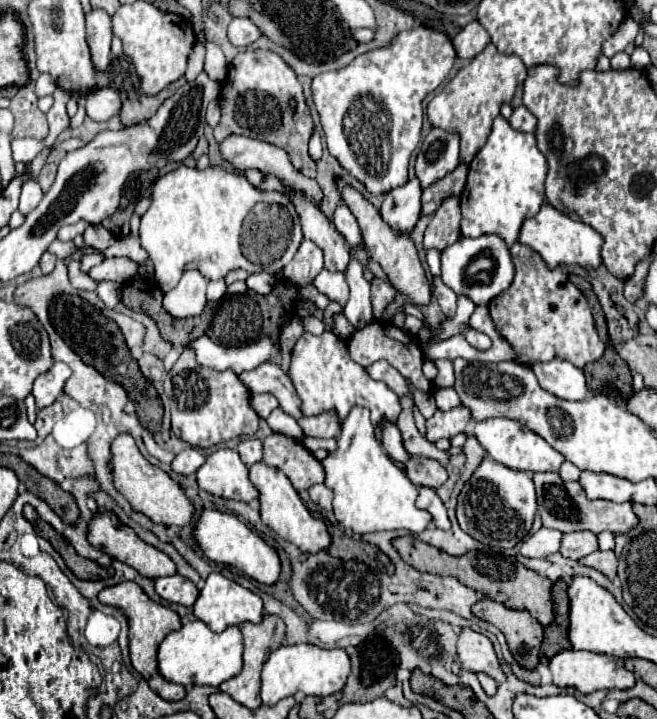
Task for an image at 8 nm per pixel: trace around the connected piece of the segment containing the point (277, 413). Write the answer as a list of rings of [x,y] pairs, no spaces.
[[[276,408],[272,410],[272,414],[268,416],[268,424],[274,432],[280,432],[280,434],[286,434],[290,438],[296,438],[296,440],[302,440],[304,438],[304,432],[300,430],[296,418],[292,418],[290,414],[286,414],[282,408]]]

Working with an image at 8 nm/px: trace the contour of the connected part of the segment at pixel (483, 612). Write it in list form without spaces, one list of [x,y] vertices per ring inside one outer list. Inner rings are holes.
[[[484,598],[472,606],[472,614],[494,624],[500,632],[504,632],[510,652],[522,666],[538,666],[540,644],[544,636],[542,626],[536,618],[530,616],[528,610],[512,610],[500,602]]]

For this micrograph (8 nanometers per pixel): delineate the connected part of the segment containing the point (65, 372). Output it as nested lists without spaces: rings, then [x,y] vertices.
[[[54,362],[54,366],[48,372],[40,374],[36,378],[34,390],[32,390],[32,394],[36,398],[36,406],[38,408],[50,406],[58,398],[58,394],[62,392],[64,382],[70,378],[70,374],[72,372],[64,362]]]

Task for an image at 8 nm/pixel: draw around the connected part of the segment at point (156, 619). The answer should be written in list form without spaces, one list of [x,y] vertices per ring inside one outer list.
[[[120,582],[116,586],[108,586],[98,594],[98,600],[124,610],[128,624],[130,624],[130,660],[132,660],[132,666],[146,678],[150,688],[164,700],[182,700],[186,696],[186,688],[182,684],[174,684],[174,682],[168,682],[166,678],[162,678],[162,674],[158,672],[158,666],[156,666],[156,648],[164,640],[166,634],[180,630],[180,626],[182,626],[180,616],[174,610],[170,610],[168,606],[150,600],[136,582]]]

